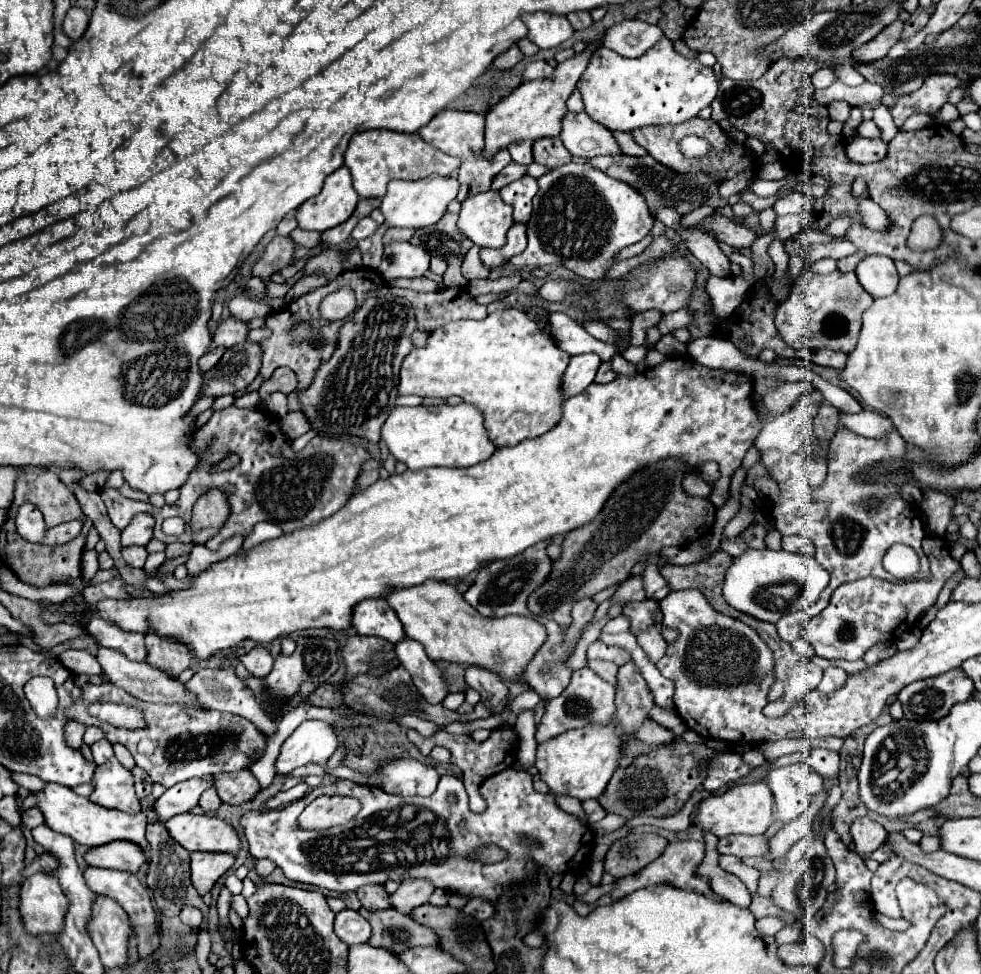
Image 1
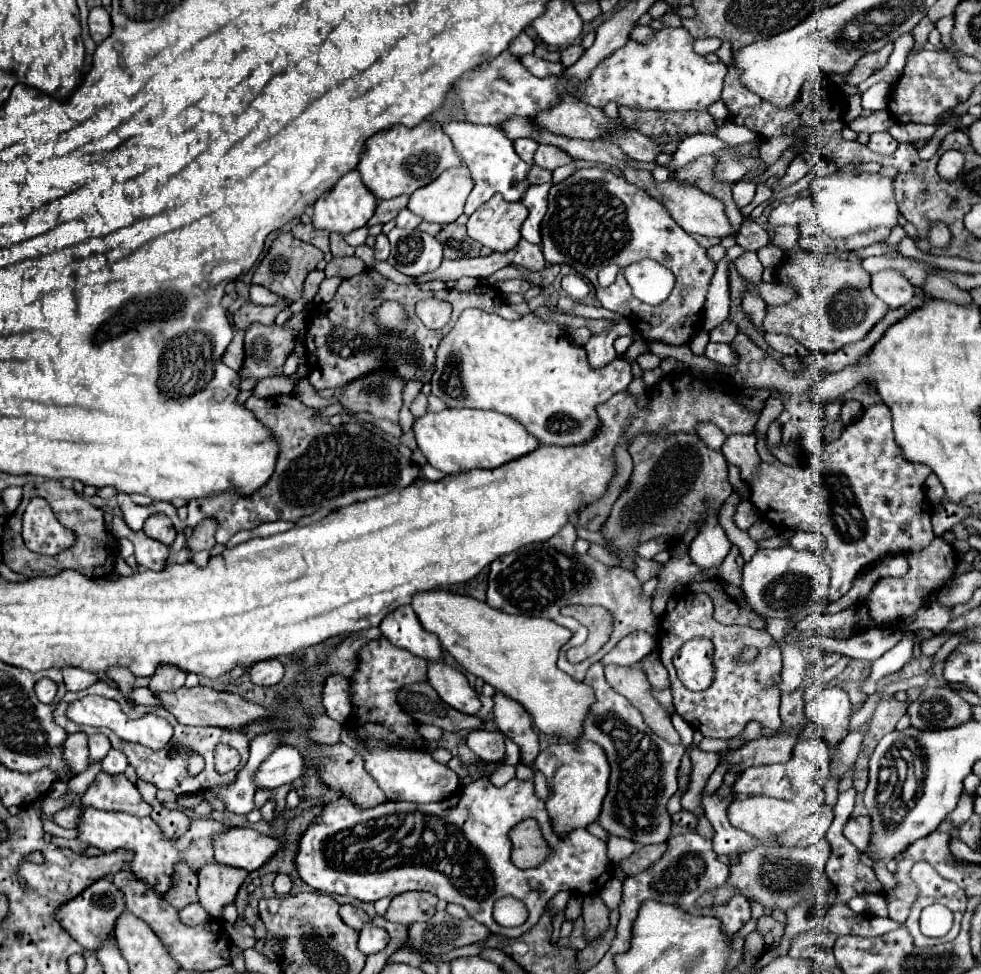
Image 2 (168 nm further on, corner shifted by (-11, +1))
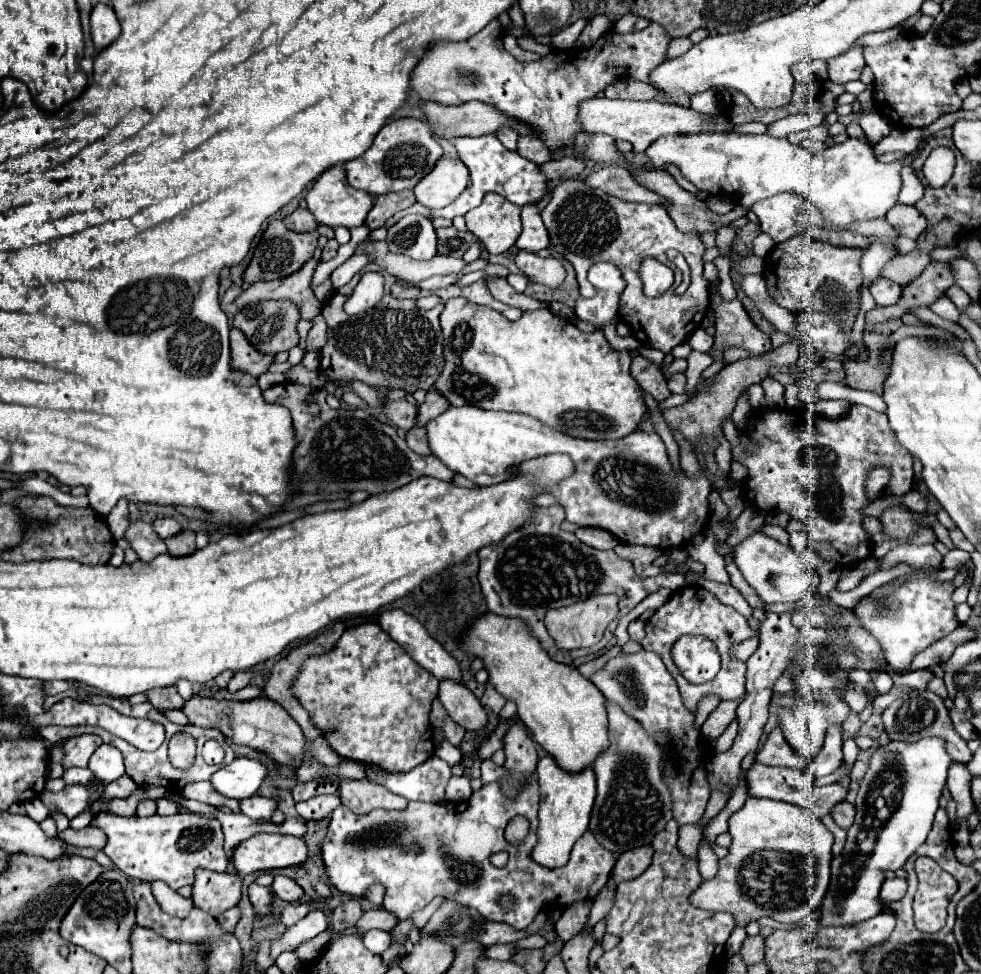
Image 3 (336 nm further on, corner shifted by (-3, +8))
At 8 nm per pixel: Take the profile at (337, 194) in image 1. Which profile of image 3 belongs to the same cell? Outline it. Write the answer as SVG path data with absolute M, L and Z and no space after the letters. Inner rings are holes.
M334 165L330 169L326 169L316 181L314 185L310 187L308 195L306 195L306 203L308 203L308 209L312 211L312 215L316 217L318 223L322 225L330 225L330 227L360 227L364 225L364 219L368 215L368 211L372 209L372 203L374 203L374 197L366 191L360 191L360 189L354 189L348 185L346 181L346 171L342 165Z

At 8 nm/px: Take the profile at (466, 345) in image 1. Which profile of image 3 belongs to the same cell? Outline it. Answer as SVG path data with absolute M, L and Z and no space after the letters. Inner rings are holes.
M456 297L456 299L448 299L442 315L440 315L440 325L444 331L444 371L436 381L436 391L440 391L450 405L454 407L462 407L462 405L474 405L480 409L496 409L496 411L514 411L514 413L524 413L530 415L534 419L540 419L542 423L548 423L550 427L556 427L558 431L564 431L572 437L580 437L580 439L622 439L630 433L634 433L638 429L638 425L646 419L646 403L642 397L642 389L636 383L636 379L630 375L630 361L632 355L630 351L616 351L610 347L610 343L606 341L602 331L594 331L594 333L582 333L576 325L572 325L568 319L562 319L552 315L548 309L536 309L536 311L526 311L518 321L508 321L504 315L500 315L498 311L490 309L490 307L482 307L476 305L464 297Z

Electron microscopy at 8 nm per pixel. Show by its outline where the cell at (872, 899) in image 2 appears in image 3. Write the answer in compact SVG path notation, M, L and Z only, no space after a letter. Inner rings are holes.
M936 737L920 739L918 743L888 743L886 747L878 747L872 755L870 769L866 771L862 785L856 797L856 821L848 829L848 839L842 849L842 855L832 859L832 879L830 887L820 905L818 923L822 927L850 927L860 921L866 921L882 911L880 907L880 887L884 883L884 871L902 869L910 855L926 841L928 831L932 829L934 813L940 807L938 799L942 795L948 767L952 765L952 757L944 749L944 741Z

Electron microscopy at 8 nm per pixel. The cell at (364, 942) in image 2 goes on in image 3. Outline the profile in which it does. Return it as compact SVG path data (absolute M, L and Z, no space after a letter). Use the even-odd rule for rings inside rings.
M368 931L368 935L364 935L362 941L370 951L376 951L376 953L384 953L392 943L390 933L386 931Z

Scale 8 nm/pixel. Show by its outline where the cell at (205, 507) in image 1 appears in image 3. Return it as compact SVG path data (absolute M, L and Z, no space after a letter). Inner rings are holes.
M182 531L182 535L174 535L166 539L166 547L168 553L172 557L186 557L192 555L196 551L196 543L194 543L196 535L192 531Z

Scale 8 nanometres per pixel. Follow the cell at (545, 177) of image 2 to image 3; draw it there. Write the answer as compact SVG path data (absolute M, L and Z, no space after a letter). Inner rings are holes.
M562 157L558 161L548 161L540 169L544 171L544 175L548 175L548 179L572 179L578 177L584 167L586 163L582 157Z

